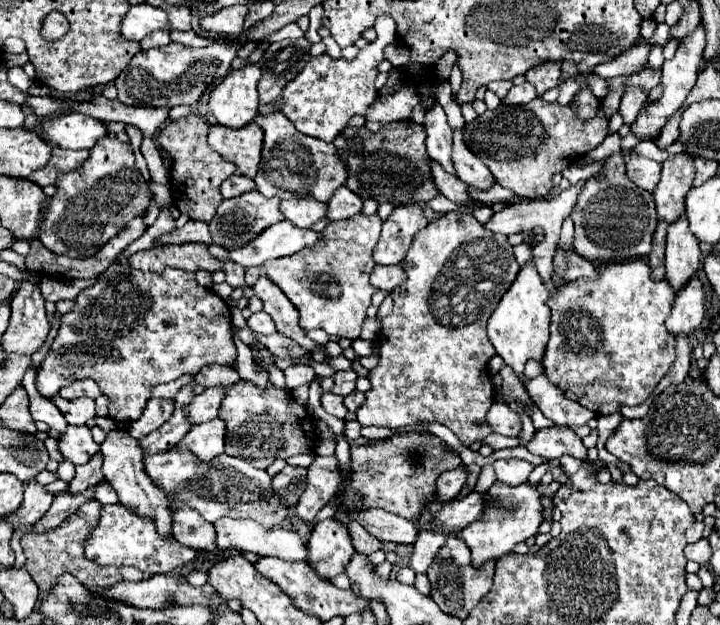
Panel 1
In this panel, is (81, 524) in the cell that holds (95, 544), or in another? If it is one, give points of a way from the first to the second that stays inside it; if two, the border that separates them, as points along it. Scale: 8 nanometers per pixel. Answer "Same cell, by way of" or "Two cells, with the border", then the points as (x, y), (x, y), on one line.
Two cells, with the border (103, 506), (99, 525), (86, 539), (86, 557), (95, 561), (98, 565), (132, 566), (143, 572)

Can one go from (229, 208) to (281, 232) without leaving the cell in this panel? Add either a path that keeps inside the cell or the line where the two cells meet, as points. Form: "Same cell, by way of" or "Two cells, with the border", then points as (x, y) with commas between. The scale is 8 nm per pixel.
Two cells, with the border (243, 245), (255, 239), (255, 236), (258, 236), (258, 233), (262, 232), (266, 227), (275, 225), (284, 219)

